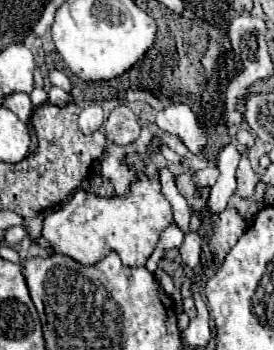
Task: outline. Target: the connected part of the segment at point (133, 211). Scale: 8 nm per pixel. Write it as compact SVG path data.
M140 175L140 181L134 183L130 187L130 195L128 197L110 197L110 199L102 199L102 197L94 197L88 191L74 191L56 211L50 211L44 217L42 223L42 237L52 245L54 253L72 257L74 261L82 263L82 265L92 265L98 263L108 251L116 251L122 259L124 265L128 267L144 267L146 259L152 255L152 251L156 249L158 237L160 233L172 223L172 207L166 201L166 197L160 191L160 183L158 181L150 181L148 177Z

